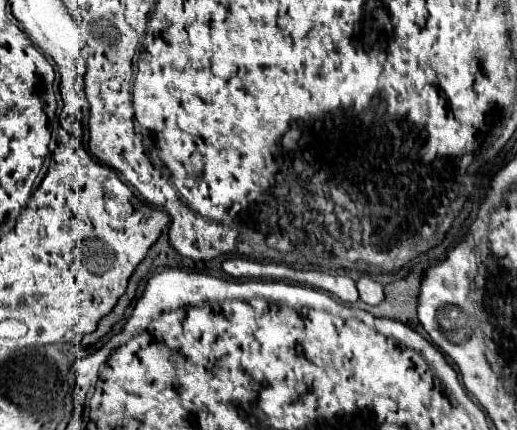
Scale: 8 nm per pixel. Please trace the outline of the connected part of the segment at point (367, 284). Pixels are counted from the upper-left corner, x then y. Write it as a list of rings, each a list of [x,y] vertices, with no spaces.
[[[369,275],[359,277],[355,285],[357,285],[357,291],[359,291],[359,299],[365,301],[365,303],[369,303],[369,305],[377,305],[385,297],[383,295],[383,285],[379,281],[369,279]]]

